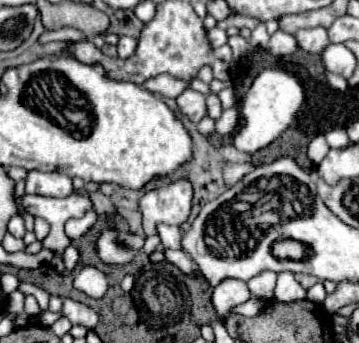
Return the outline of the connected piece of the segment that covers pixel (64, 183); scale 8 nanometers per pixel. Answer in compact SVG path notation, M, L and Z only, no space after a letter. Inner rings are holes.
M30 171L26 179L28 195L46 195L46 197L68 197L74 193L72 179L60 171Z

